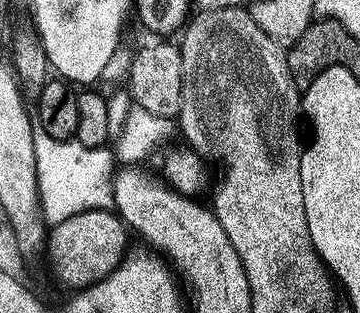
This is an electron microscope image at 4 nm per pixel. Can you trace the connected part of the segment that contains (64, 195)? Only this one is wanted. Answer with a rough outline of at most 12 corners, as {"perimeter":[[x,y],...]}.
{"perimeter":[[34,139],[38,201],[53,224],[114,205],[116,158]]}

